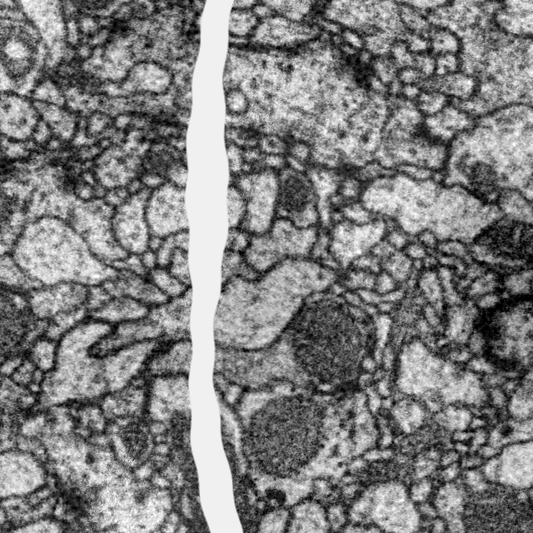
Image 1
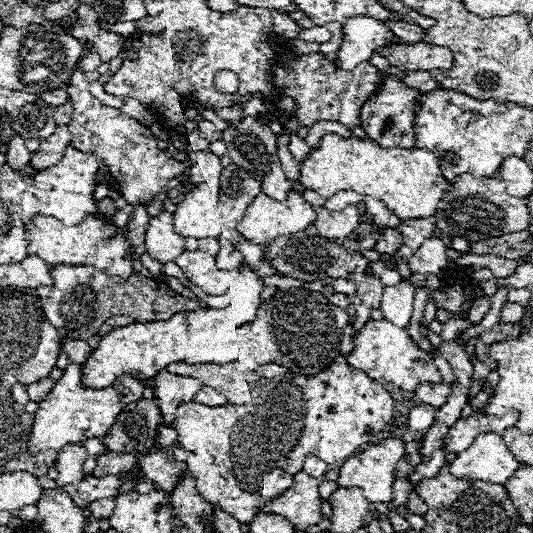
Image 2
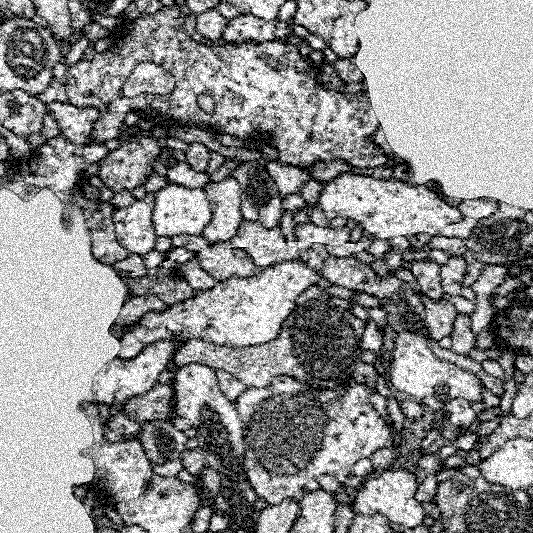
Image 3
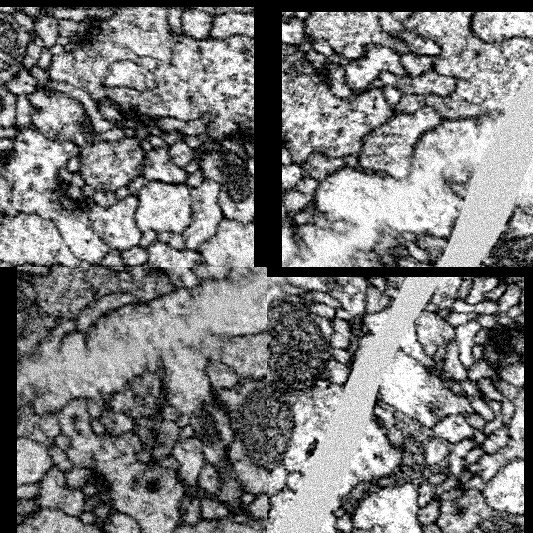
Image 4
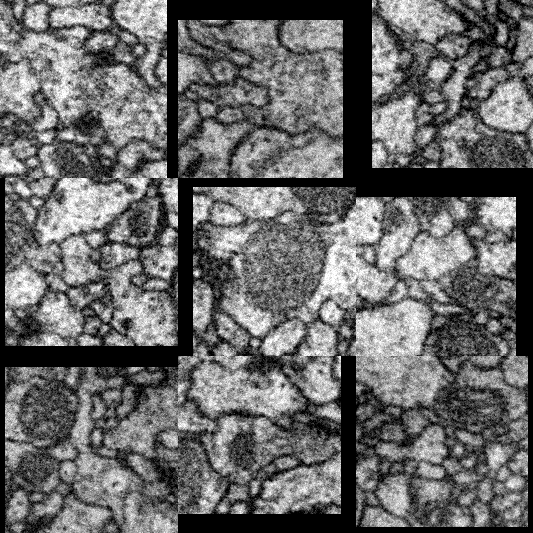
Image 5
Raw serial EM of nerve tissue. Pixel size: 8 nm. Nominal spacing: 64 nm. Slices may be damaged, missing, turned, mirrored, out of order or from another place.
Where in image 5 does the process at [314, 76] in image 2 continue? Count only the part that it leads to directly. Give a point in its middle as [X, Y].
[79, 85]

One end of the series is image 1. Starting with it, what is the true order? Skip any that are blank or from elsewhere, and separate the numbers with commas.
1, 3, 4, 5, 2

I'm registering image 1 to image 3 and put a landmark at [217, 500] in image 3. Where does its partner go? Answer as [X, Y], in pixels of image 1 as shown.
[185, 503]

